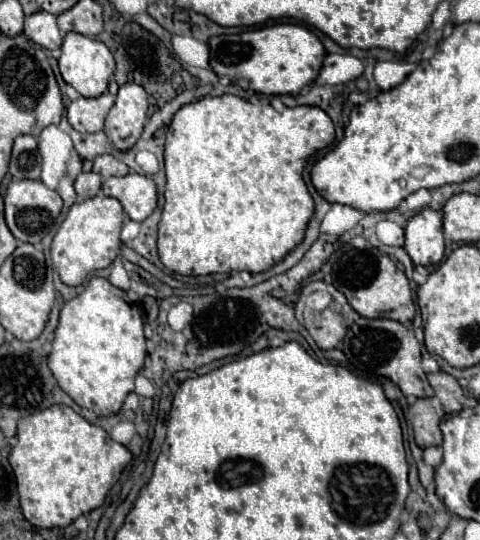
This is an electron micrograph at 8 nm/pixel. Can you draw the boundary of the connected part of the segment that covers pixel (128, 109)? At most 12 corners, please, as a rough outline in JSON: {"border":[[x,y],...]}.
{"border":[[125,83],[105,119],[105,133],[129,151],[143,133],[149,99]]}

